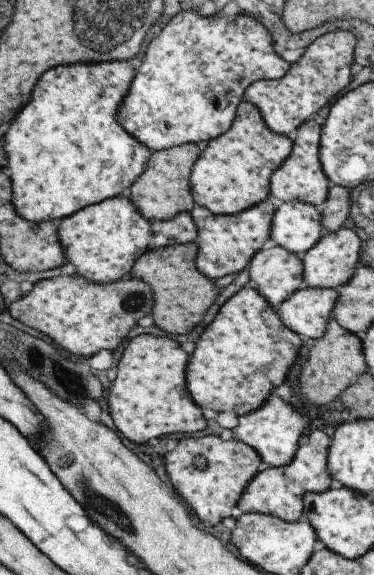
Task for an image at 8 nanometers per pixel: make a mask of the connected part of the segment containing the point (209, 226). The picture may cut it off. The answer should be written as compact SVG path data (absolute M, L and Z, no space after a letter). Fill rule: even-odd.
M269 197L262 203L234 215L214 215L206 207L195 204L190 215L198 229L195 241L198 245L196 267L201 275L210 279L220 279L246 269L254 254L271 239L276 204L277 201Z

